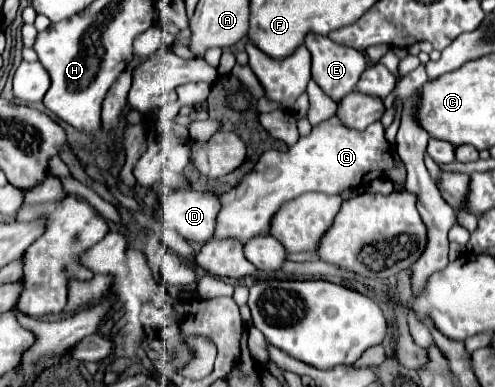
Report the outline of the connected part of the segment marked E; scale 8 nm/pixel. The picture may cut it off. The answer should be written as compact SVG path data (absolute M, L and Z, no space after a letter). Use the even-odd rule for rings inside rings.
M306 36L306 48L312 54L312 72L316 84L334 100L340 102L356 90L360 74L366 70L366 54L340 46L328 36Z

